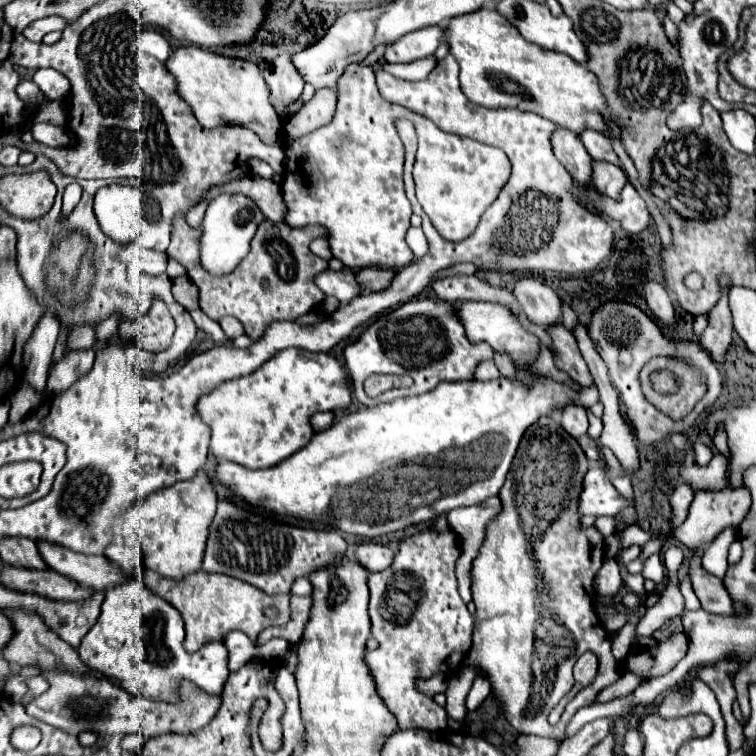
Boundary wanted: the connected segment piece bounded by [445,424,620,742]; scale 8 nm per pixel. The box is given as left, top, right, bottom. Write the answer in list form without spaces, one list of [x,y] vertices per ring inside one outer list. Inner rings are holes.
[[[556,424],[556,446],[552,446],[552,432],[548,428],[548,436],[546,434],[526,434],[518,446],[518,460],[512,464],[508,476],[506,476],[506,482],[500,490],[500,500],[502,500],[502,510],[498,512],[498,516],[494,516],[494,520],[490,520],[490,524],[486,526],[486,538],[482,542],[482,548],[472,564],[472,598],[474,598],[474,604],[476,604],[476,616],[474,616],[474,634],[472,634],[472,650],[468,654],[468,668],[460,672],[460,676],[454,676],[452,680],[448,680],[448,690],[445,691],[446,705],[445,710],[449,717],[454,720],[461,721],[461,705],[466,702],[466,697],[472,686],[472,680],[474,680],[474,666],[482,668],[488,678],[490,678],[490,684],[492,684],[492,690],[496,692],[496,698],[504,704],[504,714],[506,714],[506,720],[520,732],[520,734],[538,734],[538,736],[546,736],[546,738],[552,738],[552,740],[558,740],[562,742],[562,736],[566,734],[566,726],[568,726],[568,720],[582,708],[582,706],[592,706],[596,702],[596,696],[610,684],[614,684],[618,678],[620,678],[620,662],[612,656],[612,642],[609,634],[606,634],[604,626],[594,609],[593,598],[594,588],[592,588],[592,580],[596,576],[596,572],[600,570],[602,566],[602,560],[604,560],[604,550],[606,550],[606,538],[602,536],[602,532],[596,528],[596,526],[588,526],[584,528],[582,526],[582,516],[578,512],[578,494],[582,492],[582,480],[586,476],[586,472],[590,470],[590,464],[588,464],[588,458],[584,454],[584,450],[580,448],[580,444],[562,430],[560,424]],[[570,640],[575,640],[575,653],[570,657]],[[591,651],[598,656],[598,662],[600,662],[600,668],[598,668],[598,674],[594,678],[594,682],[586,688],[586,690],[580,690],[576,694],[576,698],[572,698],[558,722],[558,726],[550,726],[548,724],[548,714],[550,710],[560,702],[560,698],[564,694],[570,692],[572,688],[572,668],[576,660],[584,654],[584,652]]]

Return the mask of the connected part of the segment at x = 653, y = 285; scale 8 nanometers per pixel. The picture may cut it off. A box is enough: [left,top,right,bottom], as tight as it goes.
[644,280,674,326]

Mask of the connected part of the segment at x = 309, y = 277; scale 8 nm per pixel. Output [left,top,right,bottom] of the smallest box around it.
[168,214,328,340]

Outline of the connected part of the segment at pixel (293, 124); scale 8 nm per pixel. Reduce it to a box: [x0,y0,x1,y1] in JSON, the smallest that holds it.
[286,88,338,140]

